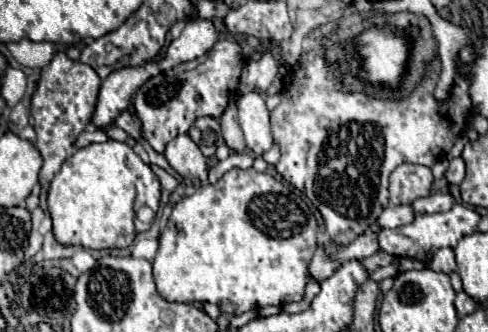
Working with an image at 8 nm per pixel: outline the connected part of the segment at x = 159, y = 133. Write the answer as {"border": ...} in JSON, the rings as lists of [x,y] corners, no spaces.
{"border":[[[221,39],[207,53],[207,59],[183,63],[173,71],[159,73],[143,83],[133,101],[135,115],[141,119],[143,125],[143,139],[147,139],[157,153],[163,153],[167,143],[173,141],[177,135],[187,133],[197,117],[221,117],[227,109],[231,93],[239,85],[243,63],[243,51],[239,43],[233,39]]]}

